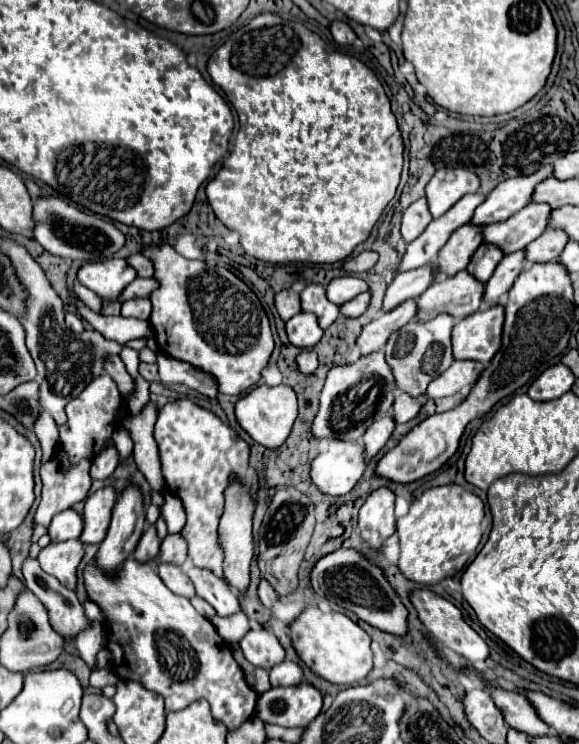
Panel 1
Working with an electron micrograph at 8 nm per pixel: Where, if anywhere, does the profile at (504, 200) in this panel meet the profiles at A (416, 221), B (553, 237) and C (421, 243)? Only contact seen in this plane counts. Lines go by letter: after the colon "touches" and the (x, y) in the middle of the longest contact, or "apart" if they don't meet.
A: apart
B: apart
C: touches (476, 209)

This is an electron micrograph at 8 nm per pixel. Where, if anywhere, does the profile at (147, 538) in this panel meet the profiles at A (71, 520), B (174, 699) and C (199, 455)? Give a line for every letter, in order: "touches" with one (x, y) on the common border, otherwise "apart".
A: apart
B: touches (141, 560)
C: apart

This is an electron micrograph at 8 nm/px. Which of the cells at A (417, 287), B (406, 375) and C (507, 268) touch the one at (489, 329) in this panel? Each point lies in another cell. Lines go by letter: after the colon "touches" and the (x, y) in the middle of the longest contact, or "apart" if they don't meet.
A: apart
B: touches (450, 340)
C: touches (492, 305)

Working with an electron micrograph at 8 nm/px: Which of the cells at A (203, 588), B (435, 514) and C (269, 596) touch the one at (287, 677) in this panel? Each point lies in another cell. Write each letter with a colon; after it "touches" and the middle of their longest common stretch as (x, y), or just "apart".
A: apart
B: apart
C: apart

